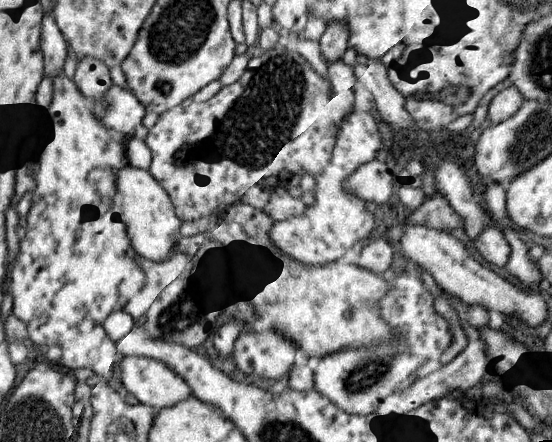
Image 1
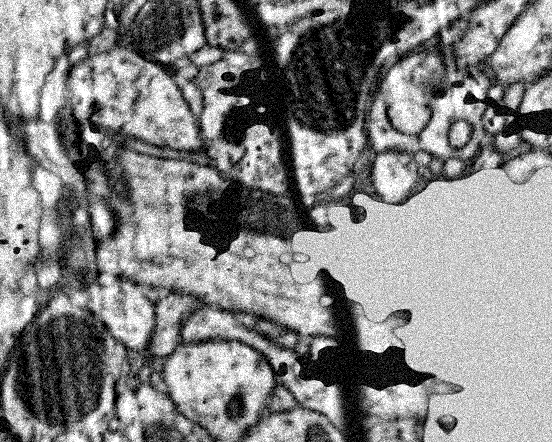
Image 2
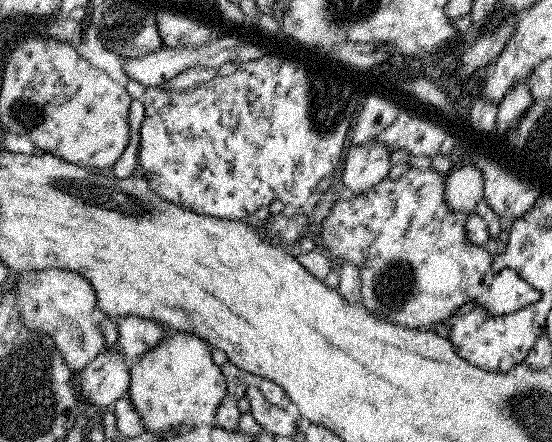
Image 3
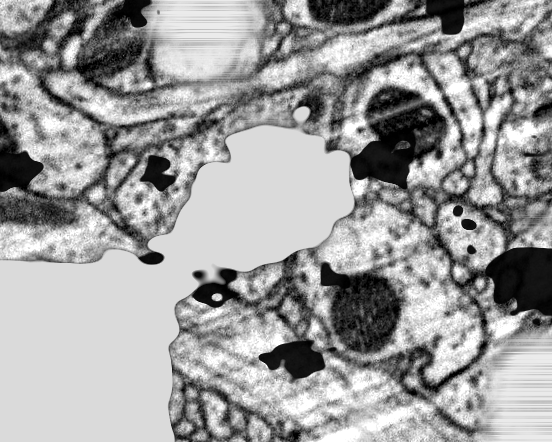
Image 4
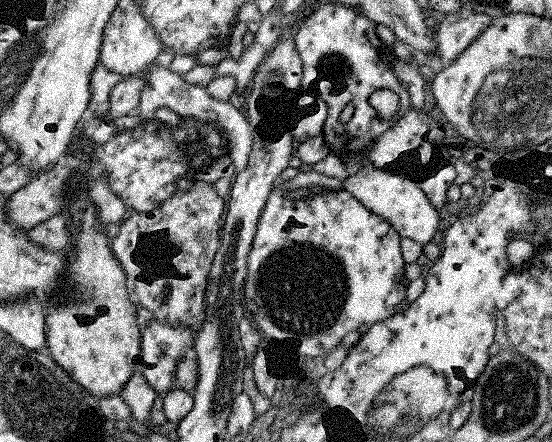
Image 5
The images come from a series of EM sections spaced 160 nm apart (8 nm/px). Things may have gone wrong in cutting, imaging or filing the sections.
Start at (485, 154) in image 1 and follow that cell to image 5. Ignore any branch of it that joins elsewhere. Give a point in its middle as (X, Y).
(523, 80)

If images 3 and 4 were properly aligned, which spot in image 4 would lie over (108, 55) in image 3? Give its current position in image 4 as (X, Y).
(96, 95)

